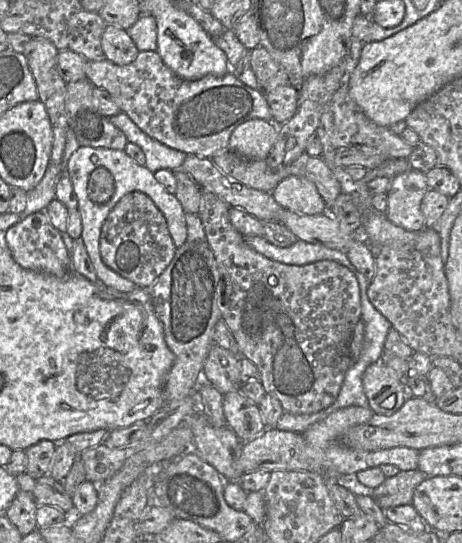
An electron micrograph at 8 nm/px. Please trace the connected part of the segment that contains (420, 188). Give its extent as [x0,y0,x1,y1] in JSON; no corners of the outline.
[386,168,428,231]

